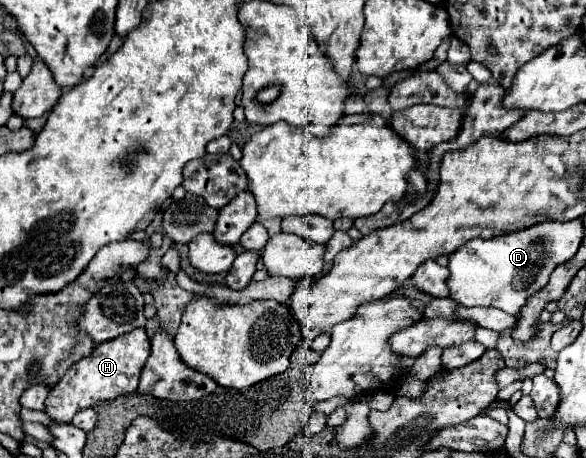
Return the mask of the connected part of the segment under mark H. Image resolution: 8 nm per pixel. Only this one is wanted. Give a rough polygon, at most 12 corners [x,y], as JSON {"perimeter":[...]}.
{"perimeter":[[146,329],[96,345],[52,387],[44,411],[80,409],[138,389]]}

